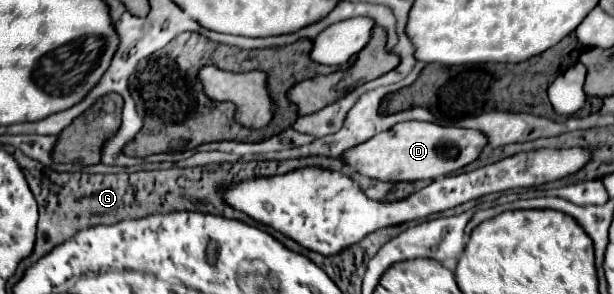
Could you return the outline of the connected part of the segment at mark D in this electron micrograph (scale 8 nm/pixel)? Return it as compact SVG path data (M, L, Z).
M400 122L376 134L368 142L344 152L344 160L360 174L378 180L436 180L474 162L488 146L488 138L478 130L440 126L432 122Z

